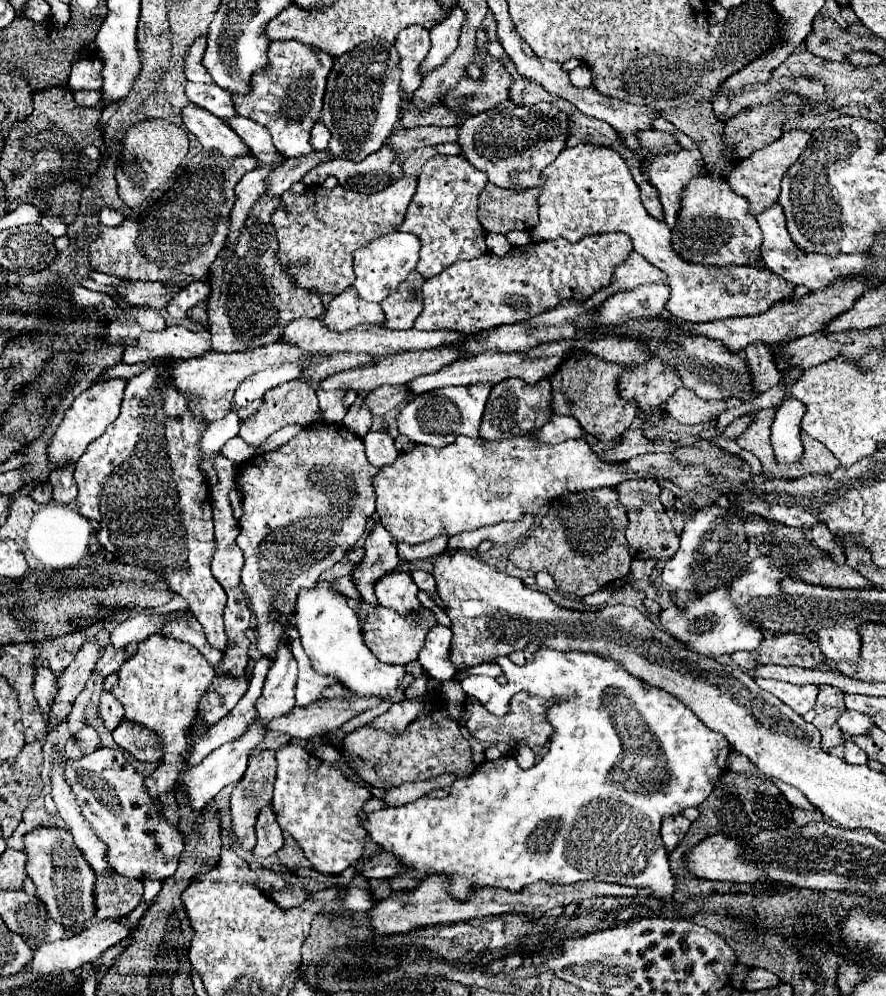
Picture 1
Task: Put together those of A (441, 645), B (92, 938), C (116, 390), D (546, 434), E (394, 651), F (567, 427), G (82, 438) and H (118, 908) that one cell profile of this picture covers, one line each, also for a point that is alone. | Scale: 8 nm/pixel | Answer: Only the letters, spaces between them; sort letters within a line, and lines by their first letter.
A
B
C G
D F
E
H

